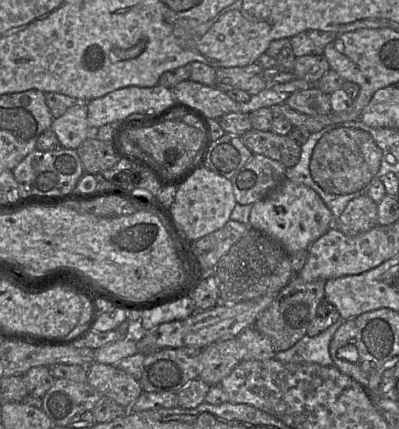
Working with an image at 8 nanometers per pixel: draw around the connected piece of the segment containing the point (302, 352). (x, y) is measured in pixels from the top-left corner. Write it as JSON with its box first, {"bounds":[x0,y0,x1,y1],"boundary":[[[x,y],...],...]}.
{"bounds":[275,317,344,366],"boundary":[[[340,317],[333,325],[317,336],[310,337],[305,334],[291,348],[276,352],[275,359],[281,362],[316,363],[322,366],[333,365],[329,351],[330,342],[344,321]]]}

